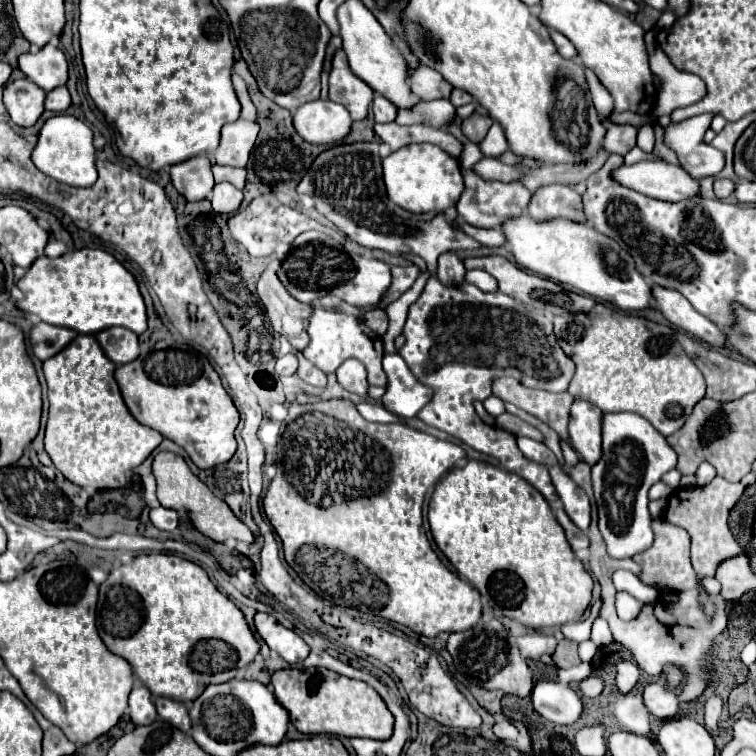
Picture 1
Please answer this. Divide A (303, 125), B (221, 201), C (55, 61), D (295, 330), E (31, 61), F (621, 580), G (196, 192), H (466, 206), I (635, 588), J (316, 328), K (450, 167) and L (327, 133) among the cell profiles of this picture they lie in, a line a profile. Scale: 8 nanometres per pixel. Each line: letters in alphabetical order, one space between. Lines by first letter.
A L
B
C E
D
F I
G
H
J
K

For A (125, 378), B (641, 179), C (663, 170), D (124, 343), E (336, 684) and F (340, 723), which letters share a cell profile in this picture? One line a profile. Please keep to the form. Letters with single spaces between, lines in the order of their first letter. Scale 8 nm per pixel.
A
B C
D
E F

